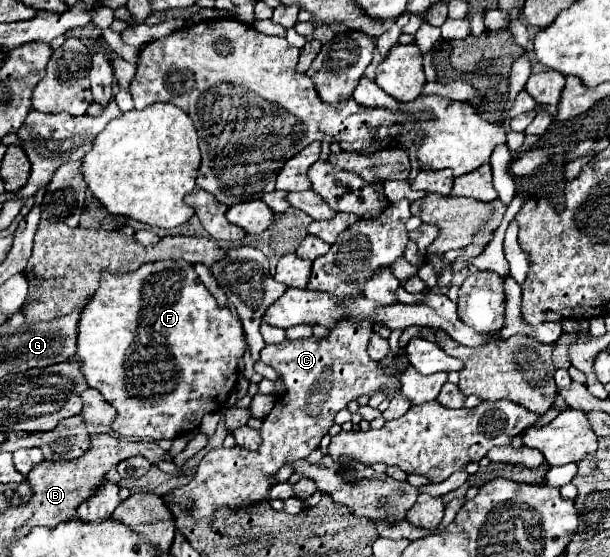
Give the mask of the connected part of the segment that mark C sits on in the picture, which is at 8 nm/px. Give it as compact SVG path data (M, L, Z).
M342 320L330 330L326 338L312 336L306 340L284 340L278 344L268 344L260 352L262 362L282 374L282 382L288 390L264 418L262 446L254 452L238 446L210 450L202 458L194 478L186 486L166 492L162 496L164 502L190 510L196 522L202 518L212 522L214 512L220 508L242 510L268 500L268 490L278 484L274 478L276 472L288 462L308 458L310 452L316 450L320 440L328 434L334 416L342 408L360 396L372 396L376 392L398 392L402 370L406 370L410 364L406 352L400 350L400 362L392 362L388 368L382 368L366 352L372 330L372 324L366 320Z

